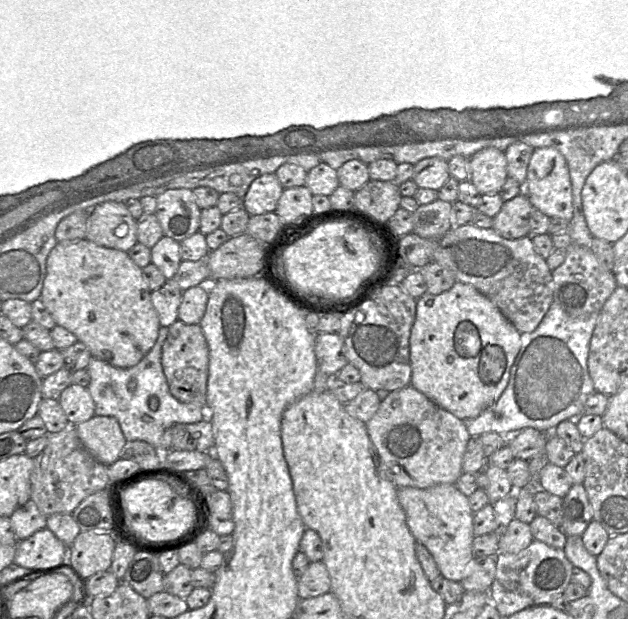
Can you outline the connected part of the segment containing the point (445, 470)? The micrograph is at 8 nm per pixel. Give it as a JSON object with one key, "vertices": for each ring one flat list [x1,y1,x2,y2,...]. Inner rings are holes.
{"vertices":[[411,385,390,392,366,423,366,428,377,450,384,475,397,488,425,489,437,484,455,484,463,473,462,460,471,438,464,421,439,407]]}

